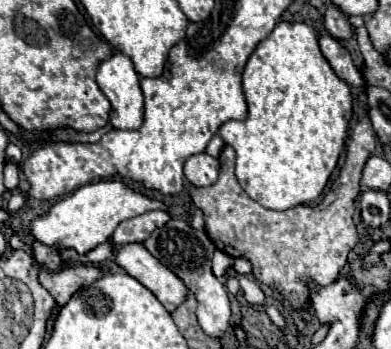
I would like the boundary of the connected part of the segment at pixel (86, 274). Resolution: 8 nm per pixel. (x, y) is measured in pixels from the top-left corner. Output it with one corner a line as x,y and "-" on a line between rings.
66,265
60,271
40,271
40,283
44,289
50,291
50,295
56,299
56,303
62,307
68,303
68,299
82,287
92,285
98,281
104,273
98,267
90,265

